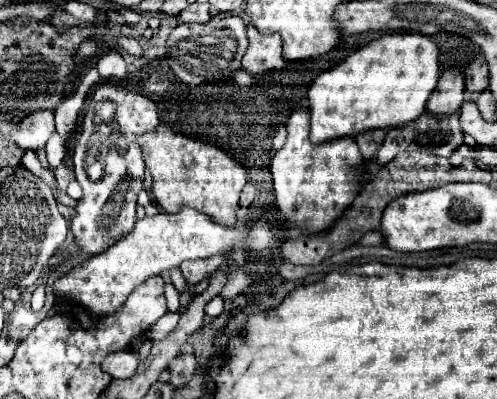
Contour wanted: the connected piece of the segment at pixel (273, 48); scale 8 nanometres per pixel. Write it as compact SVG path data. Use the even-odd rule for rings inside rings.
M248 26L250 46L242 58L242 68L250 74L262 74L268 70L280 70L284 66L282 40L278 34L264 36L254 26Z

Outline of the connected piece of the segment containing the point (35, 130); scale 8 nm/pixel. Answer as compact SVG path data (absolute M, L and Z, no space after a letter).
M38 110L18 124L14 124L14 142L20 148L38 150L44 148L54 132L54 110Z

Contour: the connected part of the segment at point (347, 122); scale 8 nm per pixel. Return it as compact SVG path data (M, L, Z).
M384 34L366 46L354 50L348 58L322 72L308 90L308 106L312 114L312 142L320 144L338 136L356 136L362 130L370 128L394 128L416 120L426 110L426 100L434 92L440 76L438 66L438 48L436 44L422 34Z

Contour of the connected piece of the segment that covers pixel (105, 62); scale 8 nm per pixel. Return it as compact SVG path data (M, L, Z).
M110 50L98 58L98 72L106 80L120 80L126 76L126 60L120 52Z

